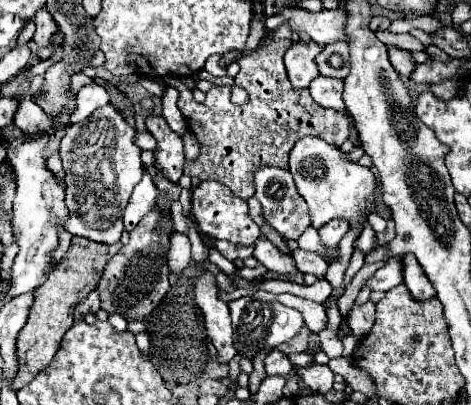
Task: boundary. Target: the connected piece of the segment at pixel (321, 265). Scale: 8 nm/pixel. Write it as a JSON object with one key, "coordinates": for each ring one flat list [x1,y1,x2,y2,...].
{"coordinates":[[295,249,291,252,295,264,299,266,299,272,303,274,315,274,317,278,321,278,327,272,327,262,313,252,305,252,305,250]]}

